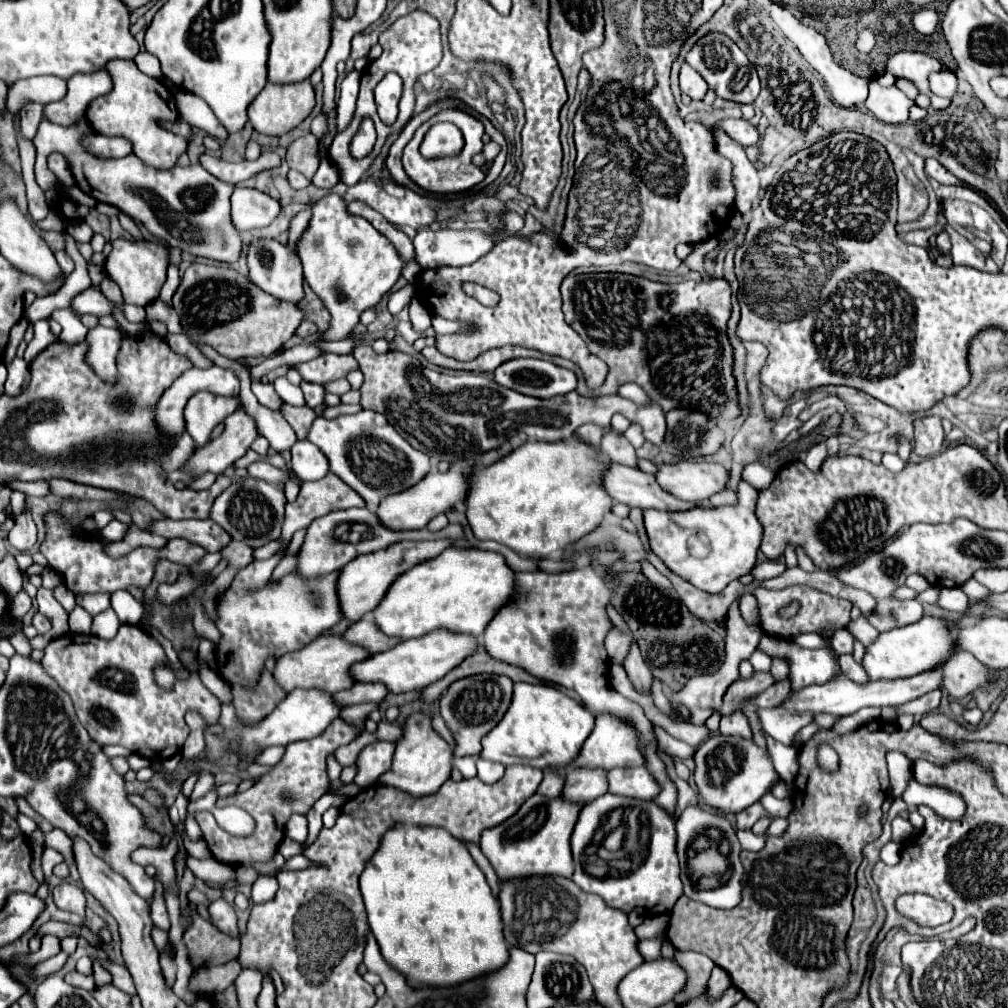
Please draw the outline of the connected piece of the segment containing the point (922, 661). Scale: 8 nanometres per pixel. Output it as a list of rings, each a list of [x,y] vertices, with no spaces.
[[[924,616],[922,620],[910,626],[894,628],[894,630],[878,634],[878,638],[866,646],[862,668],[866,670],[870,680],[896,680],[896,678],[916,676],[924,670],[938,666],[942,660],[946,660],[954,644],[954,638],[956,636],[950,632],[948,620]]]

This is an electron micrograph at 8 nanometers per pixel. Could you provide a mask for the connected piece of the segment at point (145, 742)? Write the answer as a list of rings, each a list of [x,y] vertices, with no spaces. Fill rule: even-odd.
[[[122,624],[118,634],[112,640],[102,640],[92,634],[64,634],[56,640],[52,640],[44,648],[44,656],[40,664],[44,666],[46,674],[58,682],[58,686],[72,698],[74,710],[78,720],[88,730],[90,738],[104,746],[104,744],[118,744],[128,748],[130,752],[136,752],[148,760],[166,760],[170,756],[176,756],[188,736],[188,726],[184,722],[184,714],[188,710],[198,712],[210,726],[218,722],[220,716],[220,700],[202,684],[200,676],[196,672],[190,672],[190,676],[182,682],[178,682],[172,690],[158,688],[152,676],[152,670],[158,662],[166,660],[166,654],[162,646],[140,626],[128,626]]]

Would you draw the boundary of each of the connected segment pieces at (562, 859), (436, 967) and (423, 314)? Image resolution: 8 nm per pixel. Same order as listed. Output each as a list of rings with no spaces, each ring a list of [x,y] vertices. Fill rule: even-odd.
[[[540,794],[530,796],[520,810],[494,828],[480,834],[480,850],[490,860],[498,880],[518,880],[522,876],[566,876],[574,872],[570,834],[578,820],[580,804],[564,798],[546,798]]]
[[[394,824],[394,828],[382,836],[378,852],[374,852],[366,862],[360,876],[360,890],[368,924],[378,940],[382,956],[414,986],[454,986],[498,970],[508,962],[508,944],[502,934],[500,906],[490,892],[486,876],[476,866],[466,846],[442,828],[410,828]]]
[[[412,298],[408,313],[414,330],[428,330],[430,328],[431,317],[429,311],[417,298]]]

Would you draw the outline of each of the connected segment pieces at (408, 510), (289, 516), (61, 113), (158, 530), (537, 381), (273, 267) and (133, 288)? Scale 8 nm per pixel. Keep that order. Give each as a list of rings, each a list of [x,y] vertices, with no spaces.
[[[462,460],[458,464],[454,464],[448,472],[430,472],[426,478],[422,478],[418,484],[414,484],[412,488],[398,492],[398,494],[390,494],[386,496],[378,508],[374,510],[378,520],[382,520],[382,524],[386,524],[386,528],[394,528],[396,532],[400,530],[420,530],[426,528],[426,524],[440,512],[450,510],[456,502],[462,502],[466,496],[466,474],[468,474],[468,462]]]
[[[328,472],[322,480],[302,484],[298,500],[286,504],[286,520],[282,526],[284,548],[290,542],[292,534],[296,530],[307,528],[314,518],[352,506],[366,506],[366,502],[332,472]]]
[[[98,70],[92,74],[74,74],[68,80],[68,94],[58,102],[46,104],[44,116],[60,126],[76,124],[86,112],[88,104],[94,98],[110,92],[110,88],[112,88],[112,80],[106,70]]]
[[[160,518],[150,522],[150,532],[164,536],[164,538],[184,538],[190,540],[208,552],[218,552],[222,550],[228,542],[230,536],[212,520],[170,520],[170,518]]]
[[[516,358],[500,364],[494,370],[494,380],[500,386],[536,398],[552,398],[552,394],[560,396],[576,388],[574,372],[536,358]]]
[[[258,238],[248,248],[248,268],[250,268],[250,280],[258,284],[264,292],[270,292],[274,298],[300,304],[304,298],[304,276],[302,276],[302,262],[298,260],[298,254],[290,250],[288,246],[282,246],[276,240],[270,238]]]
[[[122,238],[114,240],[112,252],[106,258],[108,276],[120,286],[124,300],[138,306],[148,306],[160,296],[160,288],[166,280],[166,266],[168,266],[168,250],[162,244],[152,242],[130,242]]]

